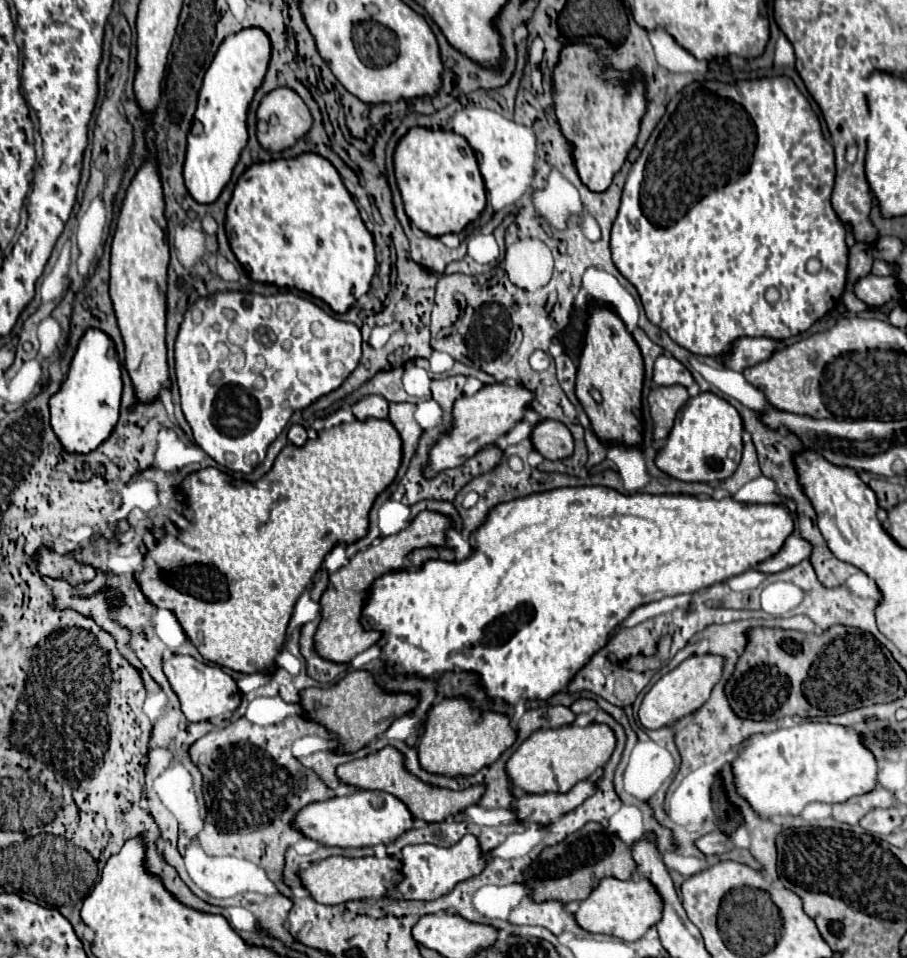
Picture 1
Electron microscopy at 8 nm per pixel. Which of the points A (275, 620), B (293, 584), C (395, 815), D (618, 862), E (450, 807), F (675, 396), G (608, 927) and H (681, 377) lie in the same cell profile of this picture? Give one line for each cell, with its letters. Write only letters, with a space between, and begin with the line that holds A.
A B
C
D
E
F
G
H

